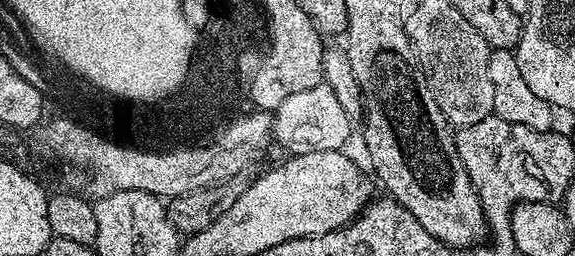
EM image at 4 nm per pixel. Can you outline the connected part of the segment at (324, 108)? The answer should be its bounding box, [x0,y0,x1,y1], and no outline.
[272,82,352,156]

